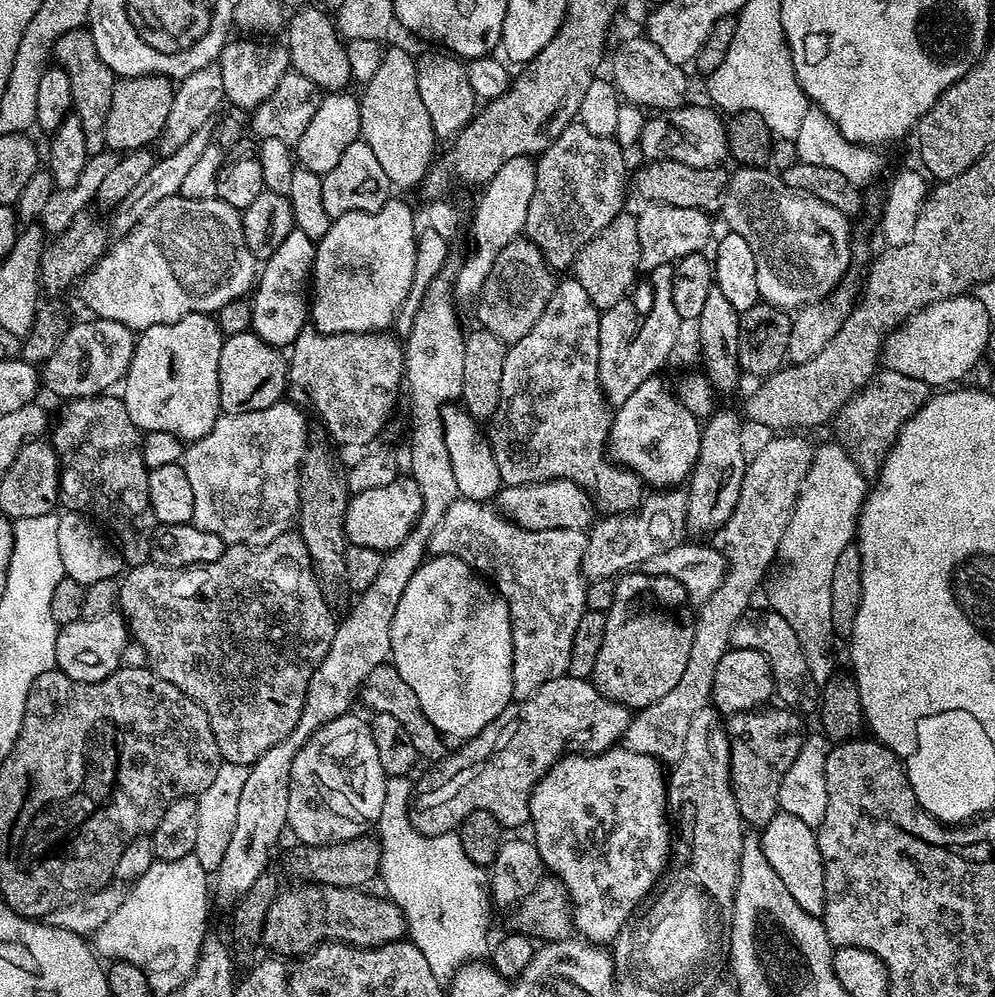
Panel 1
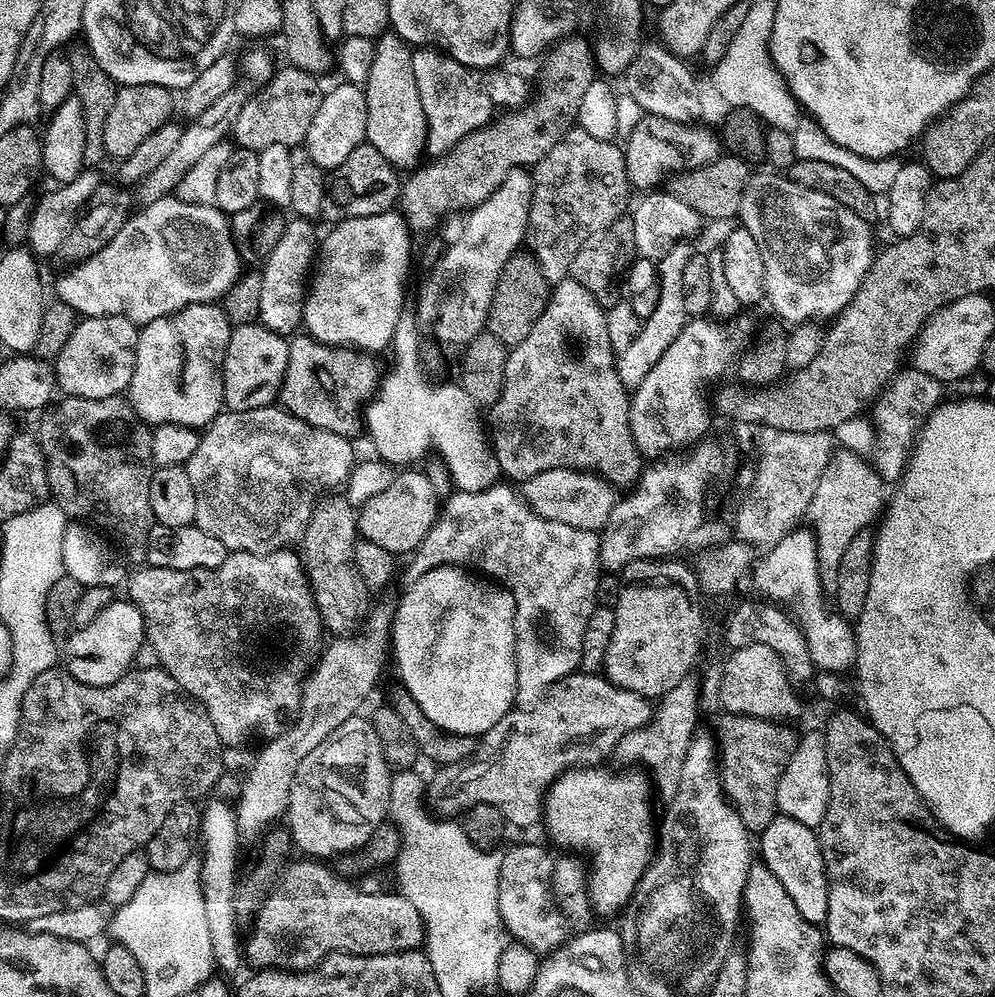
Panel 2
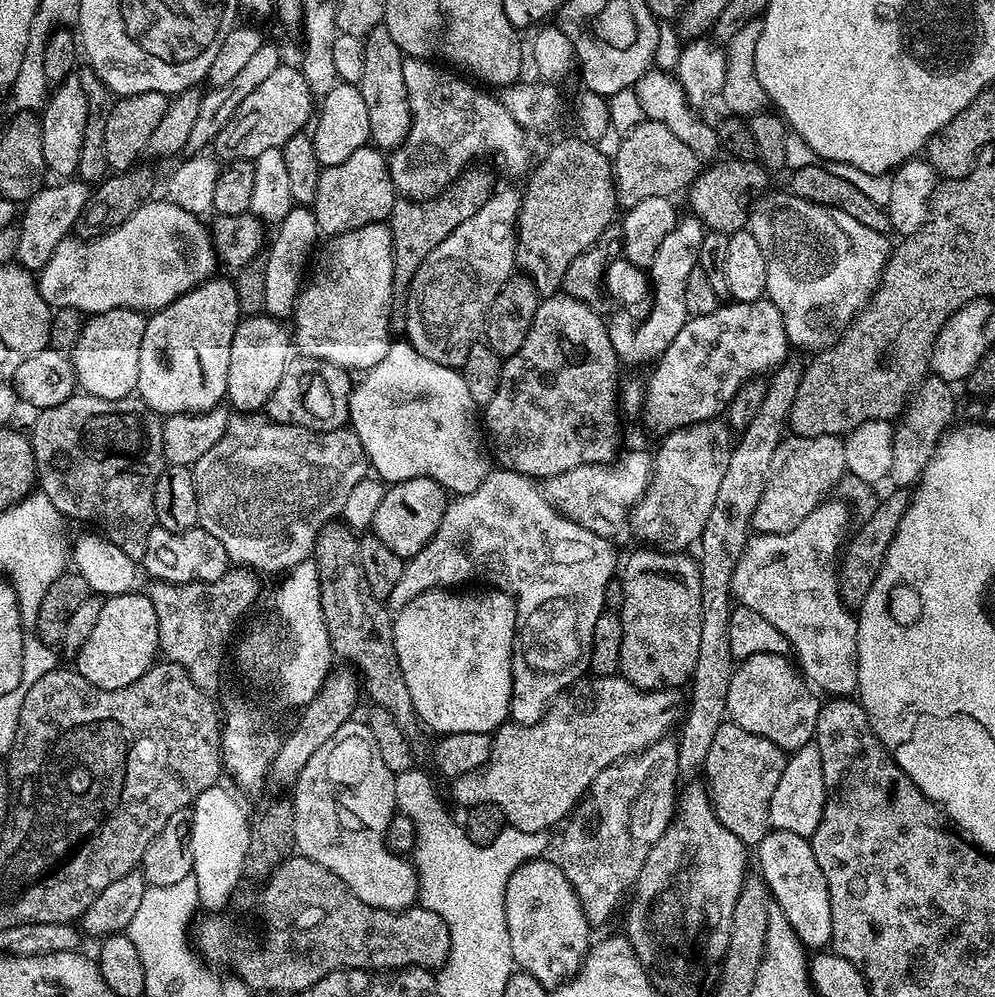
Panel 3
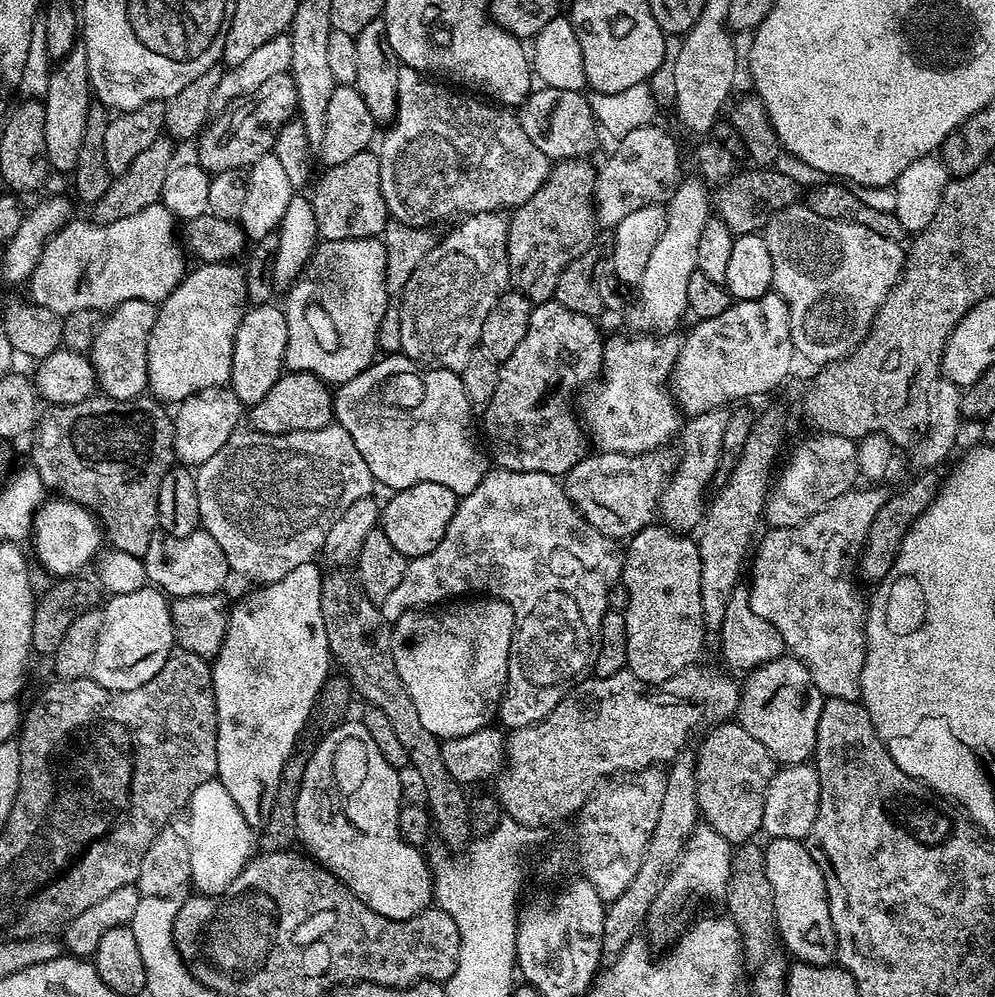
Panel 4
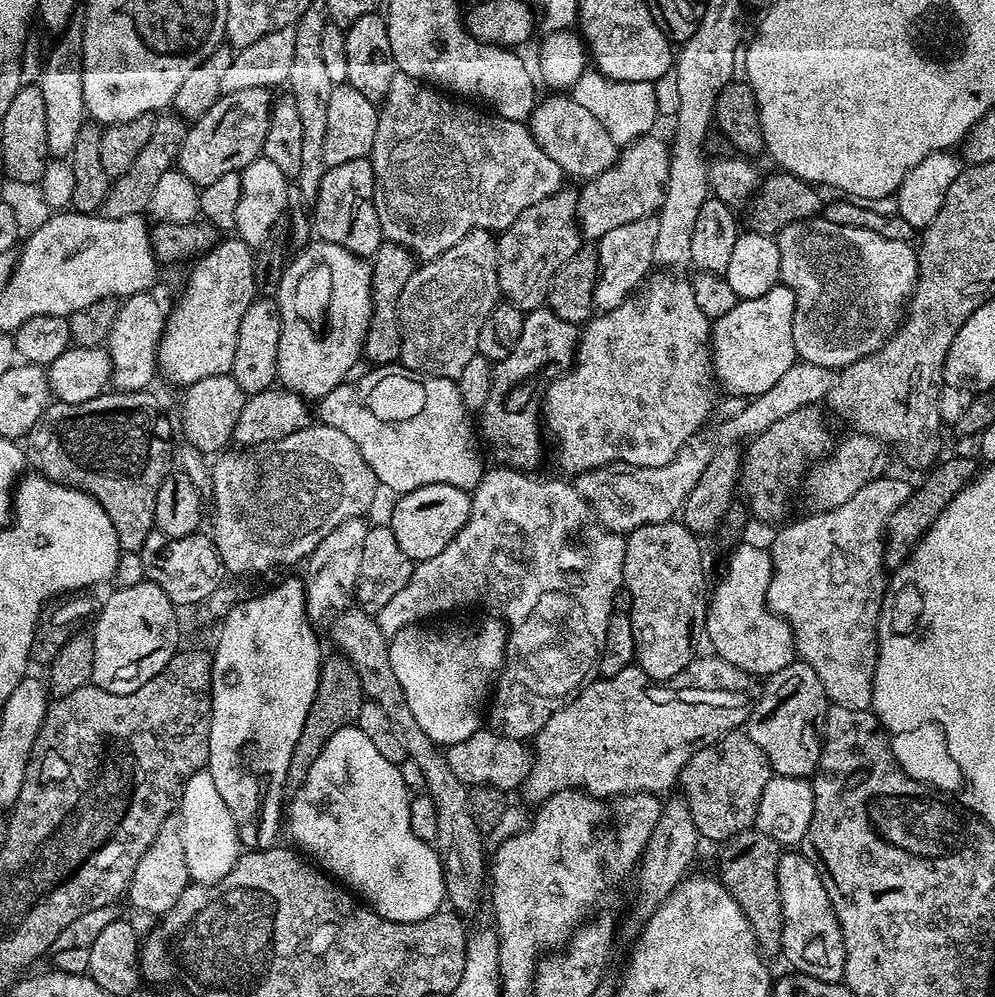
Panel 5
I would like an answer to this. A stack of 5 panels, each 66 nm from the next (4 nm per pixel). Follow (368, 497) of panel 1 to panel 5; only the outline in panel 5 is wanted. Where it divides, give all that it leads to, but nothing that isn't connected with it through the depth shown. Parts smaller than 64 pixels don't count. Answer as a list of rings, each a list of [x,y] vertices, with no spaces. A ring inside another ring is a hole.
[[[428,484],[401,495],[392,508],[390,527],[398,546],[414,562],[434,558],[434,554],[442,554],[446,546],[450,546],[450,538],[466,526],[466,518],[470,516],[472,497],[458,486],[446,484]]]

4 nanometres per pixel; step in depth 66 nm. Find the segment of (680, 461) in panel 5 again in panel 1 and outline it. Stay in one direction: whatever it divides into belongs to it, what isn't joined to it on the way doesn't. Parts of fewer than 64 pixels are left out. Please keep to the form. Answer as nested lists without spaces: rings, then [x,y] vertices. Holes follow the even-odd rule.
[[[547,480],[537,484],[504,486],[496,493],[494,504],[509,522],[526,530],[554,530],[555,528],[587,529],[594,520],[592,498],[582,486],[569,480]]]

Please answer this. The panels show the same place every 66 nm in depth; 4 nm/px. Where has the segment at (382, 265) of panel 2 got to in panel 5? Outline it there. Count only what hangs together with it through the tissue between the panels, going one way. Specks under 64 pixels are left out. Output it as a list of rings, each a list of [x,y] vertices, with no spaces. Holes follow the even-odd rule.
[[[319,238],[313,239],[311,242],[303,245],[299,249],[300,253],[291,257],[288,268],[282,274],[282,282],[280,289],[276,291],[274,297],[280,306],[280,337],[278,338],[278,362],[276,363],[276,374],[279,383],[290,391],[296,392],[299,396],[305,398],[321,398],[326,394],[330,394],[332,390],[349,379],[348,371],[355,366],[359,360],[362,360],[364,350],[364,339],[366,338],[366,330],[370,326],[370,318],[372,317],[372,265],[363,256],[356,256],[350,250],[346,250],[342,246],[334,246],[330,242]]]

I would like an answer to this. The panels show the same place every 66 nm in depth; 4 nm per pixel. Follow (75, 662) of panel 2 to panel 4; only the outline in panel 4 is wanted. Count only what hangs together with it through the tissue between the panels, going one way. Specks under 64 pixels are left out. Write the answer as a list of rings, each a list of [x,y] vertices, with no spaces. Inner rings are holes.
[[[145,586],[130,594],[118,594],[109,599],[108,605],[103,605],[102,630],[98,634],[98,644],[94,646],[91,679],[98,682],[106,690],[121,692],[122,690],[138,690],[138,686],[150,682],[162,666],[166,666],[169,656],[174,651],[176,632],[172,629],[172,613],[170,600],[165,593],[155,586]]]

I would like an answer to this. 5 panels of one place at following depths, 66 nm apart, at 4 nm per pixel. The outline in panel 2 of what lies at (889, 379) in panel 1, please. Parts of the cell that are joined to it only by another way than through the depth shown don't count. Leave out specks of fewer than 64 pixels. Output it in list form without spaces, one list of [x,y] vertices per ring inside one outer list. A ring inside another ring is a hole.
[[[910,368],[908,372],[898,372],[873,403],[870,419],[874,425],[875,443],[870,457],[872,456],[874,462],[873,469],[887,483],[895,483],[903,475],[916,435],[925,419],[942,402],[942,388],[941,381]]]

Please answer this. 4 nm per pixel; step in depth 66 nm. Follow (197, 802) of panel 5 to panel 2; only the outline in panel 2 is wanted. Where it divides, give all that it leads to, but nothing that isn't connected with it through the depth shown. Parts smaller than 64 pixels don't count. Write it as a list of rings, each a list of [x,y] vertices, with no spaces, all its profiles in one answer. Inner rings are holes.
[[[212,802],[201,811],[200,844],[200,884],[203,886],[203,902],[206,909],[206,920],[209,923],[210,942],[213,963],[225,973],[229,981],[241,979],[240,973],[246,969],[243,962],[242,938],[238,936],[240,917],[234,906],[236,897],[236,866],[238,864],[238,846],[240,846],[239,832],[233,807],[224,802]]]

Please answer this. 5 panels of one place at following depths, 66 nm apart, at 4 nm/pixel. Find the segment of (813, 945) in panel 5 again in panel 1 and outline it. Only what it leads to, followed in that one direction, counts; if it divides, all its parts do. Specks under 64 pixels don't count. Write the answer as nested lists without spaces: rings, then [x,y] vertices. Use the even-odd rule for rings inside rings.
[[[779,811],[766,822],[766,826],[759,833],[760,845],[766,854],[766,862],[774,866],[774,874],[782,878],[782,886],[790,890],[794,902],[806,910],[806,914],[823,917],[826,886],[824,885],[824,863],[820,847],[816,841],[816,832],[794,814]]]

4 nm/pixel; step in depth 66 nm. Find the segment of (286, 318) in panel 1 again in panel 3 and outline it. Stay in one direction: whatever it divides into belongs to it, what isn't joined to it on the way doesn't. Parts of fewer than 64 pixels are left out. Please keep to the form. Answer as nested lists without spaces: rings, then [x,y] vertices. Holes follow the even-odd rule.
[[[293,206],[286,216],[277,223],[276,236],[267,247],[264,259],[266,260],[265,301],[264,312],[276,319],[284,320],[291,317],[296,307],[296,299],[304,284],[302,278],[308,258],[314,248],[320,231],[317,226],[316,216],[306,206]]]

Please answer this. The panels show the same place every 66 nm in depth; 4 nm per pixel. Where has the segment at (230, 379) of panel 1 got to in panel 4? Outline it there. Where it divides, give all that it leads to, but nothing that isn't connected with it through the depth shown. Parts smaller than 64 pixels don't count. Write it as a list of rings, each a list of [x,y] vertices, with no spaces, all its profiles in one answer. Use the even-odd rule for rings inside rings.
[[[279,303],[257,304],[245,311],[234,338],[230,381],[232,393],[240,399],[241,405],[251,406],[262,402],[262,398],[266,398],[270,391],[270,386],[278,382],[284,368],[287,337],[286,314]]]

